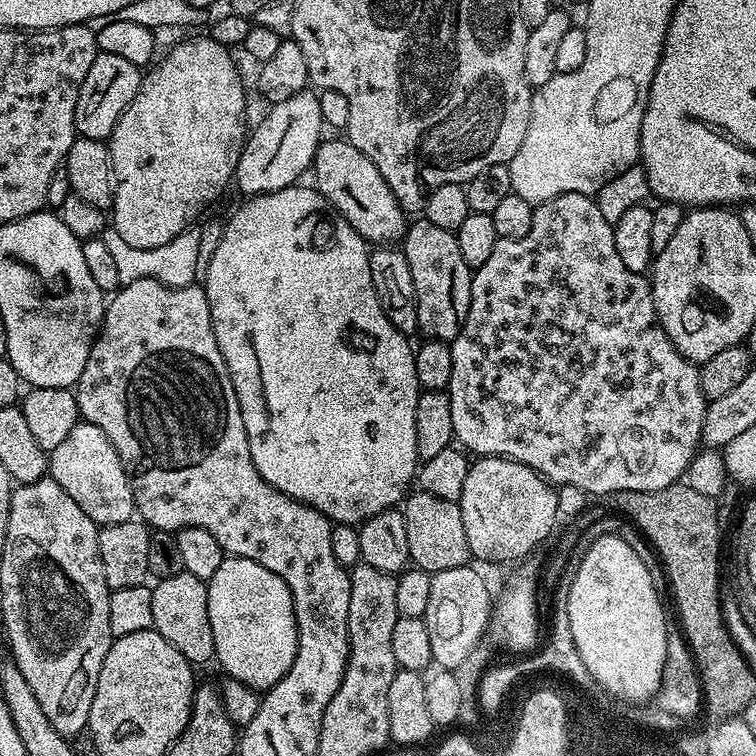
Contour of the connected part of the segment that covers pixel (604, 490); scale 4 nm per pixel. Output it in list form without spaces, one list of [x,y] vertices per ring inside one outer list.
[[[562,194],[550,198],[535,205],[534,222],[526,238],[497,239],[490,258],[486,258],[486,262],[473,271],[470,310],[451,345],[454,370],[450,370],[446,391],[450,398],[450,418],[454,422],[452,435],[461,449],[469,453],[476,452],[472,454],[477,457],[505,456],[508,460],[530,466],[553,485],[581,488],[584,492],[593,492],[596,498],[604,498],[622,490],[653,492],[670,487],[685,475],[701,447],[706,397],[702,390],[699,367],[686,359],[674,346],[674,342],[670,342],[666,330],[656,318],[649,277],[626,270],[618,254],[618,246],[614,246],[614,226],[606,221],[593,197]]]

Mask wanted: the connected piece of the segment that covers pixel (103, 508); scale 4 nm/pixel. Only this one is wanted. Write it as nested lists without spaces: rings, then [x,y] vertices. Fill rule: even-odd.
[[[83,422],[74,426],[66,439],[61,442],[48,457],[48,472],[50,479],[58,482],[78,506],[82,506],[84,513],[97,526],[117,524],[133,519],[136,503],[132,493],[132,482],[128,478],[128,471],[124,468],[122,458],[118,458],[118,450],[106,438],[104,431],[93,424]]]

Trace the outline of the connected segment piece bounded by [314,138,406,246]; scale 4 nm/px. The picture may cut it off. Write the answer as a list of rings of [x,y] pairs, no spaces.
[[[344,138],[325,139],[316,152],[315,172],[316,191],[324,195],[324,199],[342,218],[346,218],[346,222],[350,222],[350,226],[354,226],[354,230],[363,236],[365,241],[380,246],[385,242],[399,241],[403,237],[406,213],[398,198],[394,198],[390,186],[386,186],[386,178],[378,174],[378,166],[374,166],[374,162],[370,162],[370,158],[362,154],[362,150],[358,150]]]

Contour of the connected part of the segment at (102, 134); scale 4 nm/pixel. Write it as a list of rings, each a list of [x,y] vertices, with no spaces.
[[[100,52],[86,70],[82,90],[76,103],[76,130],[80,136],[91,140],[107,141],[114,126],[119,124],[120,115],[130,106],[130,102],[142,91],[142,72],[134,62],[118,58],[114,54]]]

